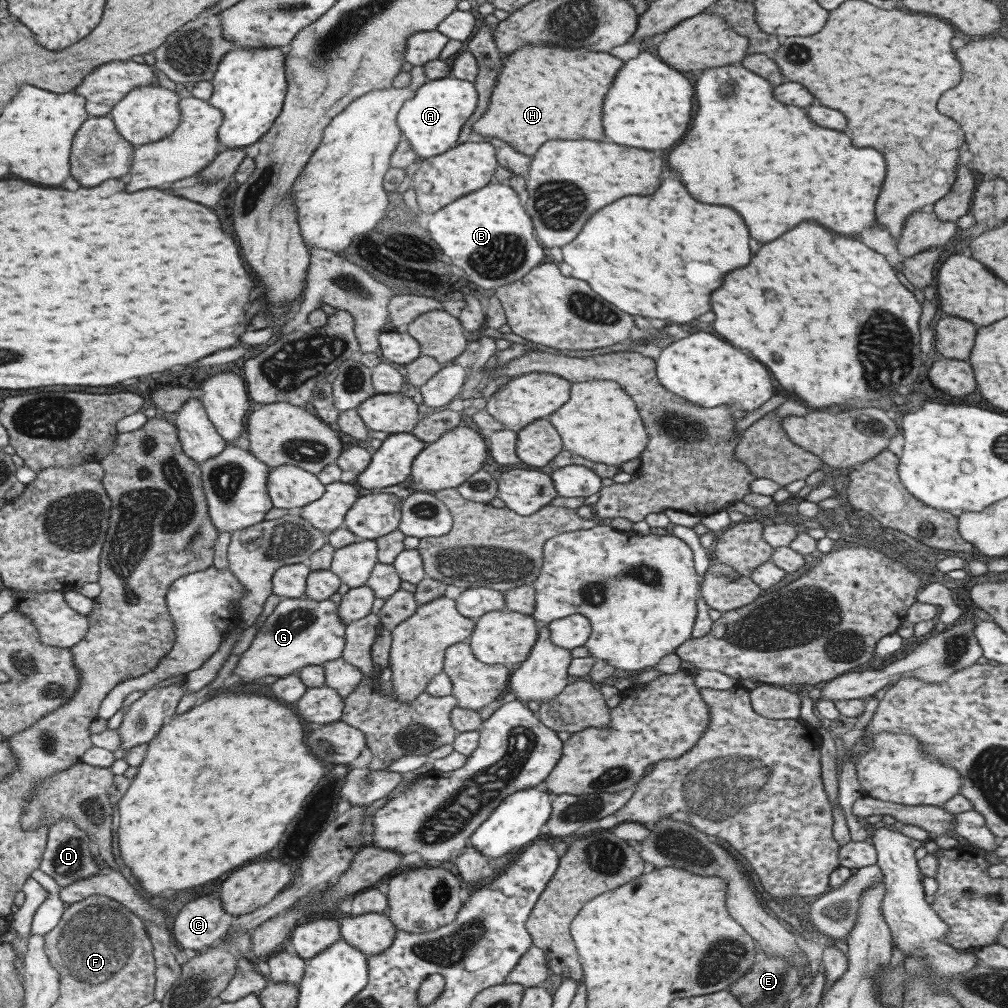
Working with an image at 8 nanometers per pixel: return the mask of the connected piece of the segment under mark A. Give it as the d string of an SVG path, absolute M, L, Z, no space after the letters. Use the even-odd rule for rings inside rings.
M451 76L428 80L419 86L413 96L401 105L396 116L397 126L410 150L425 159L454 148L459 130L477 106L477 97L474 83Z

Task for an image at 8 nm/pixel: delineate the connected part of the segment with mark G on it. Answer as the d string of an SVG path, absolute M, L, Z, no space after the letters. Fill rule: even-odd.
M307 598L281 599L256 631L250 646L239 655L237 666L231 671L229 682L247 684L255 680L262 681L265 676L285 677L305 666L323 665L327 661L340 658L345 645L344 633L347 624L340 622L336 612L337 604L329 599L319 602Z

